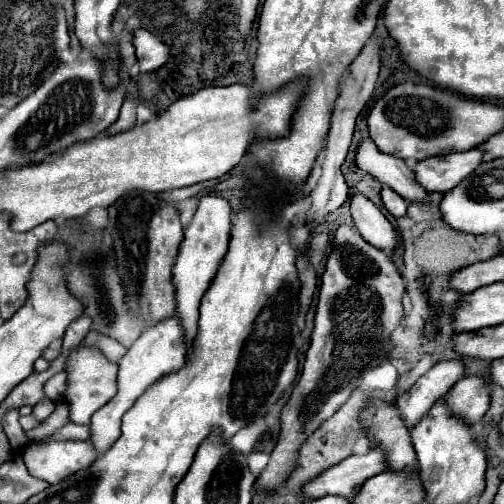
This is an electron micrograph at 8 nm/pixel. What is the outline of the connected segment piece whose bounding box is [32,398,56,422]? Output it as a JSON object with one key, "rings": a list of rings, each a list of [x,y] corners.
{"rings":[[[46,398],[46,400],[42,400],[42,402],[38,402],[38,404],[34,406],[34,412],[32,412],[32,414],[42,422],[44,418],[48,418],[48,416],[54,412],[54,408],[56,408],[56,404]]]}

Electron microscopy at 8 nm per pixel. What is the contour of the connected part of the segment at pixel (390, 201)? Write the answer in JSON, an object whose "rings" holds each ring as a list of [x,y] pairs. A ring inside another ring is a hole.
{"rings":[[[388,186],[382,188],[382,202],[384,202],[386,210],[388,210],[392,216],[396,216],[396,218],[400,218],[400,216],[406,214],[408,202],[406,202],[402,196],[398,196],[398,194],[396,194],[392,188],[388,188]]]}

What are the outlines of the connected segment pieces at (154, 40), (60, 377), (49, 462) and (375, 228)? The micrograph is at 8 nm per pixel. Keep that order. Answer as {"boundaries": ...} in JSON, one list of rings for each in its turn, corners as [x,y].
{"boundaries":[[[[138,28],[134,32],[134,46],[136,46],[136,58],[142,72],[158,70],[168,62],[170,48],[154,34],[144,28]]],[[[66,370],[54,374],[54,376],[44,384],[44,392],[46,392],[46,396],[52,398],[53,401],[63,399],[68,384],[66,380],[68,380],[68,372],[66,372]]],[[[48,440],[34,442],[24,450],[24,464],[28,472],[48,484],[88,468],[98,458],[90,440]]],[[[356,194],[350,202],[350,212],[354,218],[354,224],[358,228],[358,232],[362,234],[362,238],[380,248],[386,254],[392,254],[398,244],[400,244],[400,236],[396,232],[396,228],[386,220],[386,216],[370,202],[366,200],[362,194]]]]}

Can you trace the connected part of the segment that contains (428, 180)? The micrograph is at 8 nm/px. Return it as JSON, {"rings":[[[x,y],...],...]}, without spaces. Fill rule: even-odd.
{"rings":[[[482,148],[434,156],[418,162],[414,174],[418,178],[418,184],[428,192],[448,192],[466,176],[470,176],[470,172],[474,172],[474,168],[484,162],[484,158],[486,152],[482,152]]]}

